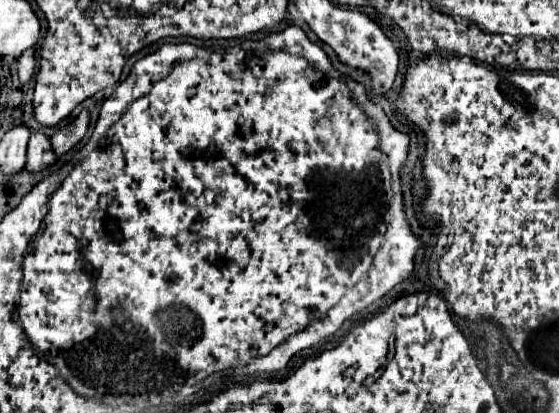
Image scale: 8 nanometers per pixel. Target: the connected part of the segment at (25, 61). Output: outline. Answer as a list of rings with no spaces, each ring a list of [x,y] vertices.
[[[29,48],[27,52],[23,52],[17,60],[17,70],[19,70],[19,80],[25,84],[31,80],[33,72],[37,68],[37,60],[35,60],[35,48]]]

